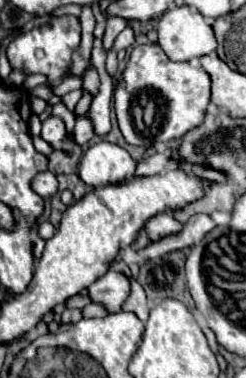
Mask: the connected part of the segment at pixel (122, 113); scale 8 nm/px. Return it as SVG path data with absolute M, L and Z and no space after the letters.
M144 44L132 50L124 68L124 78L114 90L114 108L124 140L144 148L180 140L186 132L204 122L208 104L208 72L190 62L172 62L158 44Z

